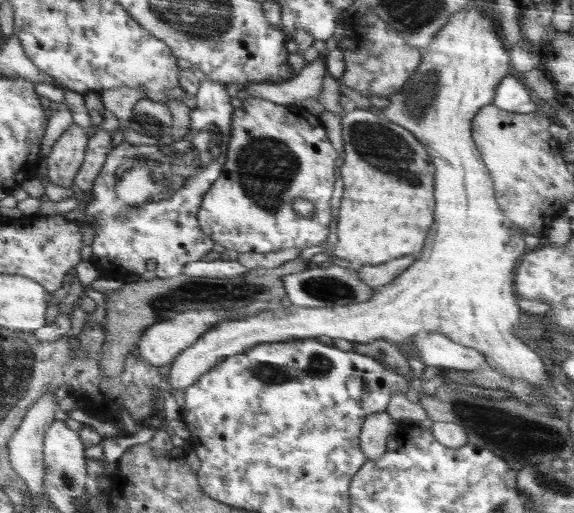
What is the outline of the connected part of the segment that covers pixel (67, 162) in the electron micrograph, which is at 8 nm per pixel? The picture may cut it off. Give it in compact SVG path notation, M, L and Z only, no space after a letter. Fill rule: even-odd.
M74 123L58 137L46 157L48 179L52 184L72 187L84 161L88 139L85 128Z

